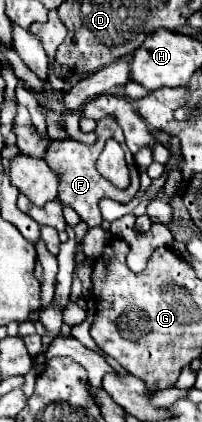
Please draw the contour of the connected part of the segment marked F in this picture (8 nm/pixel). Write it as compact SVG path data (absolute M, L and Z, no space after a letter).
M104 116L98 120L98 126L96 126L96 136L98 140L90 146L86 146L84 142L78 142L74 138L60 138L60 140L54 140L46 152L46 164L48 168L52 168L56 174L58 174L58 198L72 206L80 218L88 224L88 226L100 226L102 224L102 216L100 216L100 210L98 210L98 203L103 198L112 198L120 204L128 204L136 192L138 192L138 186L140 186L140 178L138 178L138 168L134 164L134 158L128 147L123 143L123 150L125 151L125 160L130 168L130 184L126 188L116 188L110 180L106 180L104 176L101 176L96 169L96 161L98 158L98 150L104 146L104 142L110 138L110 128L112 128L112 118L114 116Z

